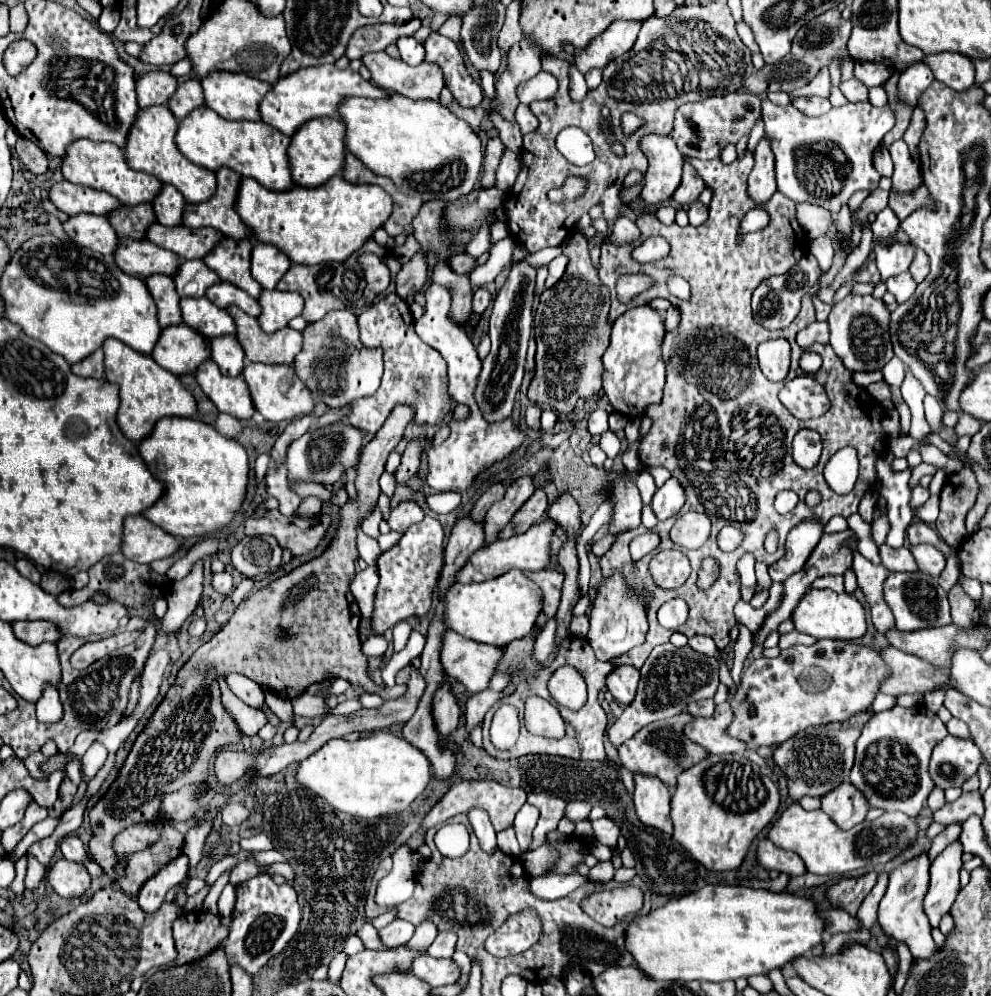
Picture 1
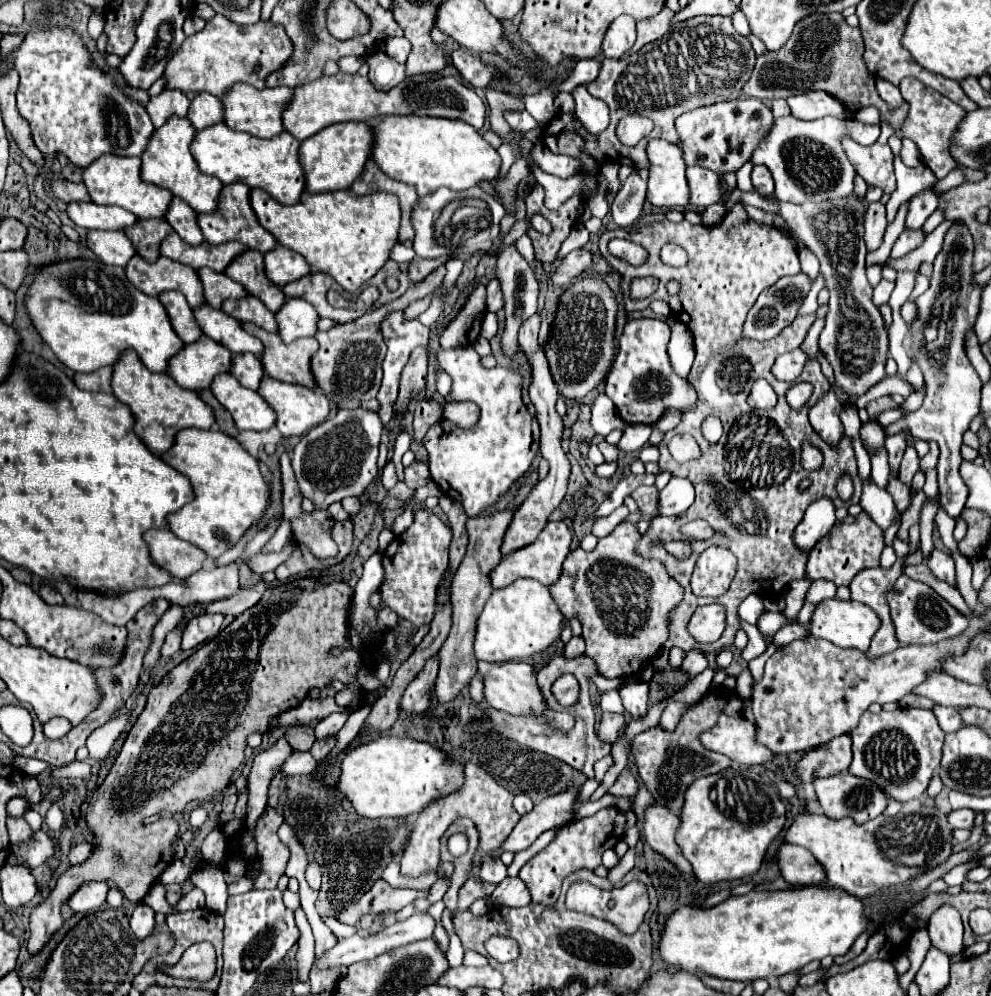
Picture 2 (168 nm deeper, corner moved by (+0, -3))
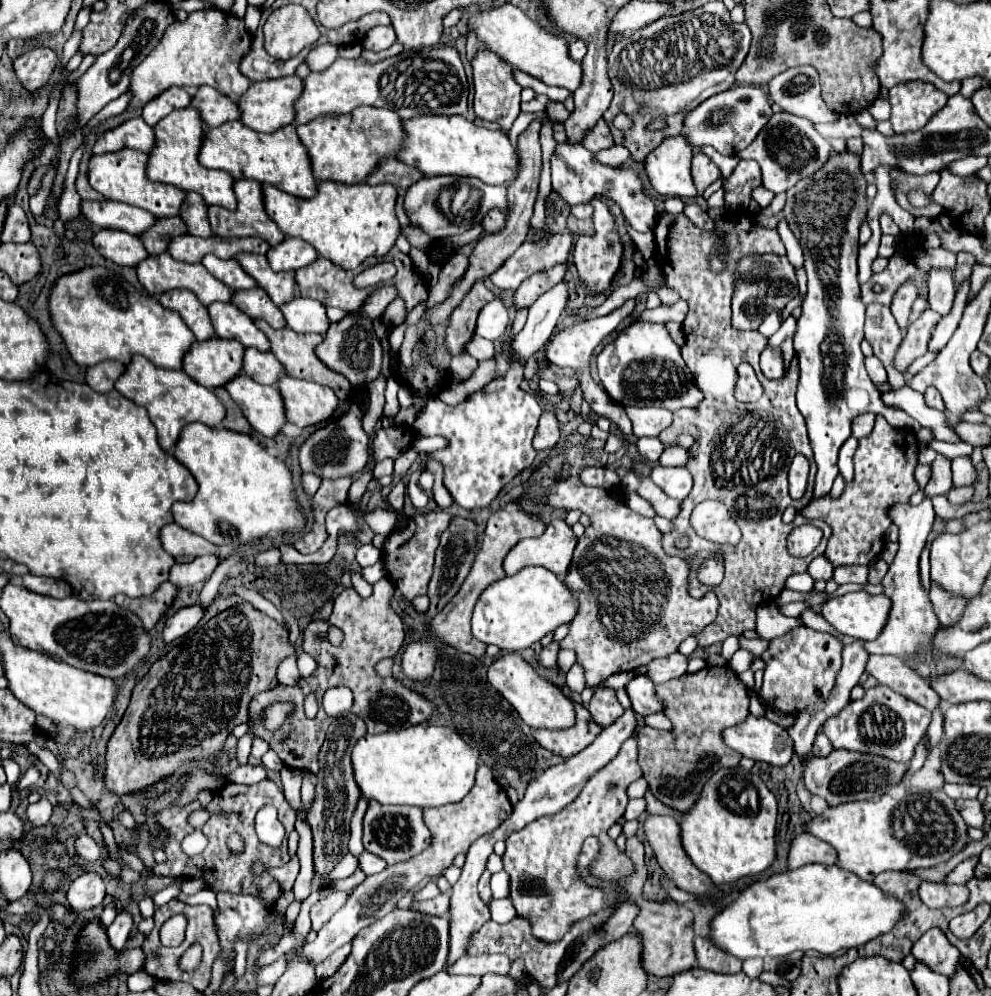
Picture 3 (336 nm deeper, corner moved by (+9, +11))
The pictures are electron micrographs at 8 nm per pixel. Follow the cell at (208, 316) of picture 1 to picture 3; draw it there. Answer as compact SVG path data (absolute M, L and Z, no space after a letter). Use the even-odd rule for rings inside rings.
M214 302L208 306L208 314L218 338L238 340L244 346L254 346L262 352L268 352L270 342L264 332L258 330L252 318L242 314L242 310L238 310L236 306L228 302Z

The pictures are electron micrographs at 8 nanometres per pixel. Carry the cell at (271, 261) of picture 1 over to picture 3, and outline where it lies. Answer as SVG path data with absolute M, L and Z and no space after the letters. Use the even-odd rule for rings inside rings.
M286 236L280 244L276 244L268 250L266 258L268 258L270 268L274 272L298 270L298 268L308 266L310 262L314 262L318 258L318 252L310 244L306 244L304 240Z

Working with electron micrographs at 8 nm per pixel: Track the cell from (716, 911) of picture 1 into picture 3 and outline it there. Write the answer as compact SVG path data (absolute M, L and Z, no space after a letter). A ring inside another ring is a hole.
M808 864L798 870L788 870L774 874L766 880L754 882L744 888L734 900L726 902L710 922L708 940L714 942L720 950L740 960L746 958L784 958L796 950L818 950L822 954L832 954L842 948L852 948L866 944L868 940L890 932L894 922L902 916L904 906L890 896L884 896L880 888L870 882L860 880L856 874L850 874L838 866Z

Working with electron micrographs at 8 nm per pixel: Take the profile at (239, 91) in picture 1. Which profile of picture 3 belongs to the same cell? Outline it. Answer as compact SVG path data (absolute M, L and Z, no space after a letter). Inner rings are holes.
M296 74L252 82L250 88L238 100L240 122L258 132L274 132L286 124L292 124L294 122L294 102L300 94L302 94L302 80Z

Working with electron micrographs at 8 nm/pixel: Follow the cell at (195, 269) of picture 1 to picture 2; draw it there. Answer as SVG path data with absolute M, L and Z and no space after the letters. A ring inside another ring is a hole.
M201 268L201 270L197 270L197 274L199 274L203 288L205 288L205 300L213 308L221 308L223 300L227 300L227 298L249 296L247 290L241 284L237 284L235 280L231 280L227 274L213 272L211 268Z

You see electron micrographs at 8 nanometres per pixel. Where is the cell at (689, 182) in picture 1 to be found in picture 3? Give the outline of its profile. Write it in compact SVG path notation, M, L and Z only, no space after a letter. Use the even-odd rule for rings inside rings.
M696 152L692 158L692 178L698 194L702 194L716 178L720 178L720 170L704 152Z

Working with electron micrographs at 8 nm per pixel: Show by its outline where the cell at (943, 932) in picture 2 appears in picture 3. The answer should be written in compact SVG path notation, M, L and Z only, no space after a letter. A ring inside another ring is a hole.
M930 928L926 934L922 934L922 938L914 944L912 954L916 960L928 964L934 972L940 972L948 978L954 974L954 968L960 960L958 948L950 944L940 928Z

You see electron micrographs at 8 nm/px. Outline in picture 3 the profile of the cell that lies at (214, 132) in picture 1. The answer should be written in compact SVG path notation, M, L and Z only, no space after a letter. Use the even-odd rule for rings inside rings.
M238 120L224 122L218 128L206 128L198 158L202 166L226 170L234 180L252 178L262 184L272 184L278 190L284 190L298 198L308 198L316 192L316 180L310 170L310 158L296 136L294 124L278 128L274 134L258 134L248 126L242 126Z

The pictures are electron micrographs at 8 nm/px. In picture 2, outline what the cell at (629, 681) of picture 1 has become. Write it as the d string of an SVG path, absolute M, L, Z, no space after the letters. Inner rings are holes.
M645 682L629 684L629 686L621 688L619 694L621 694L625 710L633 718L641 718L641 716L647 714L647 708L649 708L649 686Z

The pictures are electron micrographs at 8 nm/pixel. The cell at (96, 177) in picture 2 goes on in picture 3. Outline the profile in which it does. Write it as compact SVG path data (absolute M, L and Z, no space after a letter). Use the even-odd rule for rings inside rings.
M118 150L110 154L94 154L88 162L88 182L96 192L100 192L108 200L122 200L130 206L144 208L156 218L158 216L178 216L180 204L184 200L184 190L170 186L170 184L148 180L144 172L146 158L148 156L138 150Z

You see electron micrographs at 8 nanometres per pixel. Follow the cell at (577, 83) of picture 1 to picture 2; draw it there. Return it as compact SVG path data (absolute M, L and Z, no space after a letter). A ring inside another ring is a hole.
M583 86L573 90L573 98L575 98L575 104L577 104L575 116L587 128L587 132L599 134L609 126L609 108L603 100L601 102L600 99L593 98Z

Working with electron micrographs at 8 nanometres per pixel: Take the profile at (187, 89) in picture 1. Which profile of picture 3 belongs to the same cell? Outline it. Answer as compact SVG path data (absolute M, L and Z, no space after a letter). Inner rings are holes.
M200 86L194 94L190 106L200 112L204 124L218 126L228 120L238 120L238 106L218 90L210 86Z

